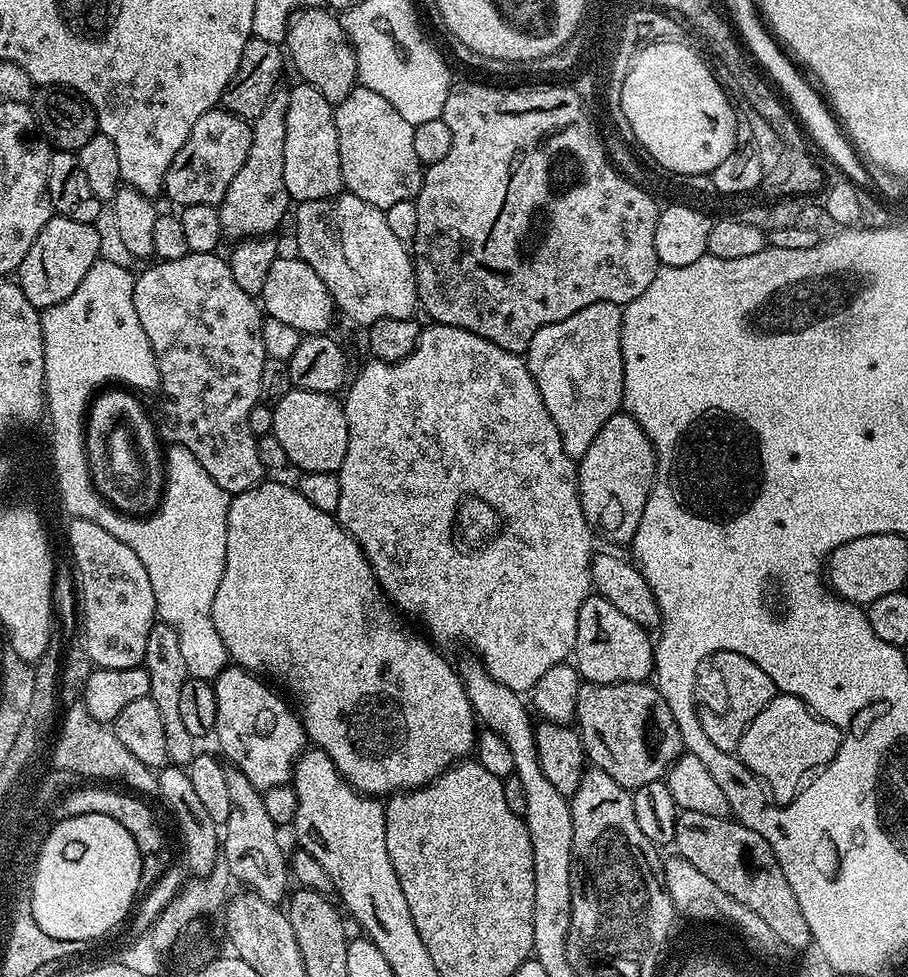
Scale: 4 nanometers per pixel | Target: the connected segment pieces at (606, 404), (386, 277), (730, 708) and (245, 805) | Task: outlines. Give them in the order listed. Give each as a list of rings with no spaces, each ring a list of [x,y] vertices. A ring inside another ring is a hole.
[[[594,302],[578,310],[578,314],[562,318],[562,322],[542,326],[542,330],[538,330],[528,344],[528,369],[538,386],[538,394],[542,394],[546,410],[550,410],[550,418],[554,418],[554,426],[558,426],[558,434],[562,434],[562,444],[566,446],[566,454],[570,457],[584,456],[586,450],[590,450],[590,442],[598,438],[598,430],[610,422],[615,412],[621,411],[624,402],[623,321],[624,309],[621,305]]]
[[[344,190],[338,196],[297,203],[294,216],[295,212],[295,251],[300,259],[312,267],[314,274],[318,274],[322,282],[326,282],[326,290],[330,290],[333,304],[343,315],[345,312],[354,323],[361,326],[373,324],[382,318],[410,320],[417,315],[416,266],[413,257],[381,209],[370,206],[370,202],[362,202],[362,198]]]
[[[711,649],[696,659],[692,668],[692,684],[688,688],[690,706],[696,708],[698,726],[702,726],[706,738],[718,746],[718,750],[735,753],[745,726],[751,722],[770,701],[778,695],[776,683],[762,670],[754,666],[736,651]]]
[[[226,767],[226,783],[230,798],[230,818],[222,825],[222,864],[236,880],[241,880],[247,891],[261,896],[272,905],[279,905],[280,899],[289,891],[290,864],[286,852],[280,849],[280,840],[276,837],[278,825],[270,822],[266,814],[266,804],[261,789],[246,778],[238,769]]]

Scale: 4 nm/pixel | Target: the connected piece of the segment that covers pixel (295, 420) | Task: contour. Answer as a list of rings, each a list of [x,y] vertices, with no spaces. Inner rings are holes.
[[[293,388],[283,398],[275,401],[272,408],[274,426],[271,435],[278,438],[286,458],[294,469],[305,472],[339,473],[342,458],[346,458],[348,445],[348,423],[344,405],[333,393],[318,394],[314,390]]]

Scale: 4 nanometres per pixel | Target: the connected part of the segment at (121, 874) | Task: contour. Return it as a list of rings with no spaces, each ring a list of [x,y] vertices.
[[[106,814],[75,816],[57,820],[51,826],[53,828],[49,830],[36,860],[34,856],[34,871],[30,876],[34,922],[38,922],[40,929],[46,930],[50,938],[81,942],[96,940],[111,928],[118,927],[124,919],[127,921],[137,903],[136,891],[140,888],[140,871],[144,868],[140,861],[140,847],[122,822],[106,818]]]

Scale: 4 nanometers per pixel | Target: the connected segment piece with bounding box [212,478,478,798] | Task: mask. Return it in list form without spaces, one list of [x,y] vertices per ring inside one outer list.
[[[265,479],[255,488],[237,492],[231,497],[226,530],[226,562],[222,582],[218,582],[218,594],[214,594],[212,607],[214,630],[218,630],[218,638],[222,638],[233,665],[242,667],[247,672],[255,672],[264,678],[272,675],[271,679],[277,685],[284,684],[283,691],[291,697],[298,709],[305,737],[315,747],[330,754],[330,762],[334,762],[334,766],[349,786],[373,798],[384,798],[389,794],[400,794],[405,790],[423,788],[425,784],[441,776],[447,768],[463,761],[471,753],[468,751],[476,744],[478,717],[472,710],[464,683],[460,681],[460,673],[453,665],[452,668],[448,665],[448,660],[442,653],[435,652],[435,650],[440,650],[433,647],[419,631],[418,633],[411,632],[410,629],[403,628],[399,624],[399,620],[402,620],[401,613],[384,595],[363,550],[360,549],[353,536],[336,521],[335,515],[318,510],[318,506],[310,506],[310,501],[302,498],[299,487],[292,485],[291,488],[290,485],[279,484],[276,480],[279,479]]]

